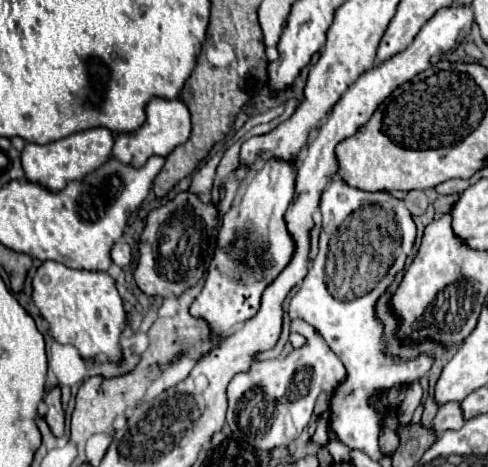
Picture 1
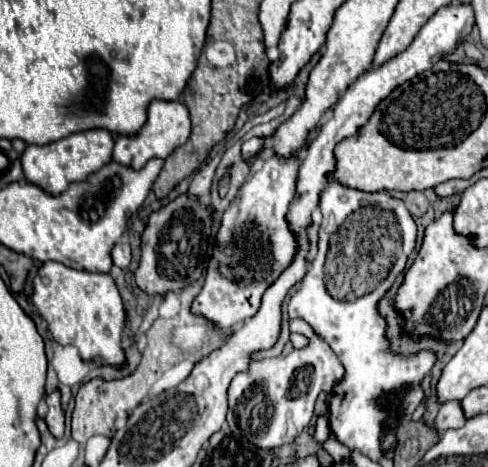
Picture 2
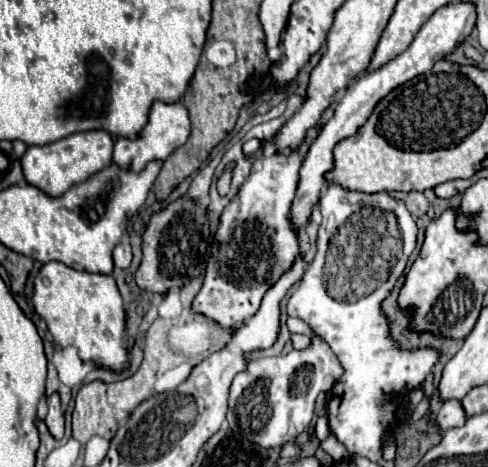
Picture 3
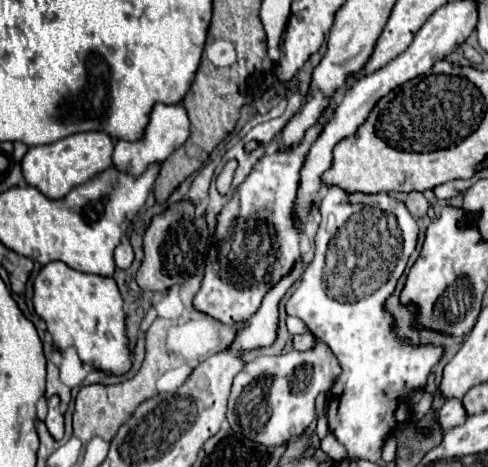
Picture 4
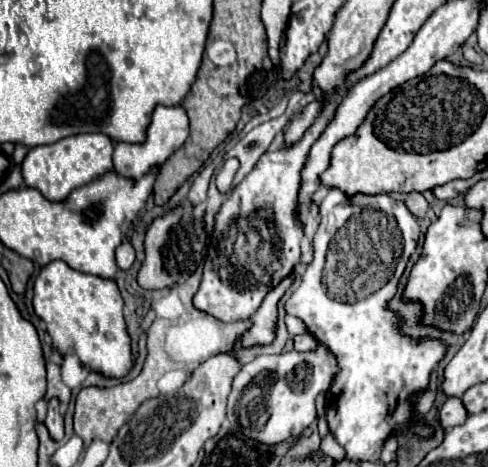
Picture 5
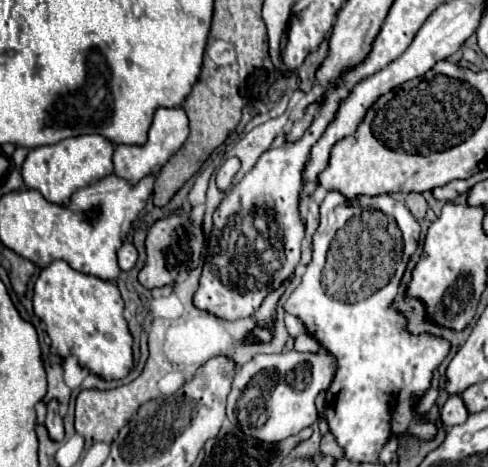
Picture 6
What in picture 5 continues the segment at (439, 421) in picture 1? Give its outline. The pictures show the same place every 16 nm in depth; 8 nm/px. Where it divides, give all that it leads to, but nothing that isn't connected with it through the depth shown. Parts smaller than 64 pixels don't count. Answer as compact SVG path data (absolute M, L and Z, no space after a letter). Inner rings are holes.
M448 398L446 404L440 408L438 416L440 416L442 428L446 430L446 428L452 428L452 426L464 424L464 420L468 418L468 412L466 412L466 408L464 408L460 398Z

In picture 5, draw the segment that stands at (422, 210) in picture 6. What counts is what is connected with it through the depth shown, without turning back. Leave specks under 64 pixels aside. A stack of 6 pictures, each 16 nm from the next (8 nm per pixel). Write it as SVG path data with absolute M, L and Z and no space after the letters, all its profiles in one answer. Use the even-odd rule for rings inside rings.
M410 192L406 198L406 206L408 210L416 216L416 218L424 218L426 210L428 210L428 202L420 192Z

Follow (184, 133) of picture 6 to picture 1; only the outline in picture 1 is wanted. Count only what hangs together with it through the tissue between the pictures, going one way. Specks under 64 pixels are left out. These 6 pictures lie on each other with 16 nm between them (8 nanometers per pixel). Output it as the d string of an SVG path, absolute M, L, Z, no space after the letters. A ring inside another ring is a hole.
M152 98L146 106L146 120L134 132L120 132L114 138L112 154L126 164L142 166L152 154L168 156L176 146L184 144L190 138L190 112L182 100L166 100L166 98Z

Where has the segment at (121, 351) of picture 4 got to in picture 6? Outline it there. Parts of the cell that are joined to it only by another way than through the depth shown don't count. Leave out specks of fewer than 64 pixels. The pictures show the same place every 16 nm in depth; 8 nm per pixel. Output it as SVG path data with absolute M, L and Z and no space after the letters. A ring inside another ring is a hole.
M62 260L52 262L46 266L34 284L34 314L46 324L46 332L52 340L52 352L60 356L68 356L70 352L80 360L80 366L88 368L90 372L106 378L106 380L118 380L124 378L132 366L132 336L128 332L126 320L124 320L124 302L118 292L116 282L102 280L84 272L76 272Z

